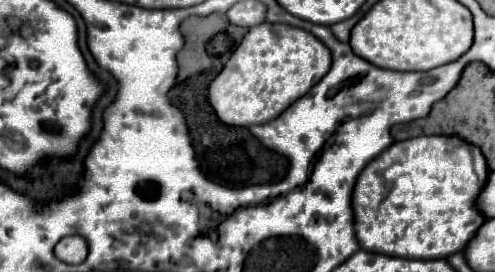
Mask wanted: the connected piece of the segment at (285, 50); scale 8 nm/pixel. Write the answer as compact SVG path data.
M265 21L245 33L223 71L209 85L209 103L227 125L249 127L267 123L303 97L329 69L331 51L317 37L285 23Z

